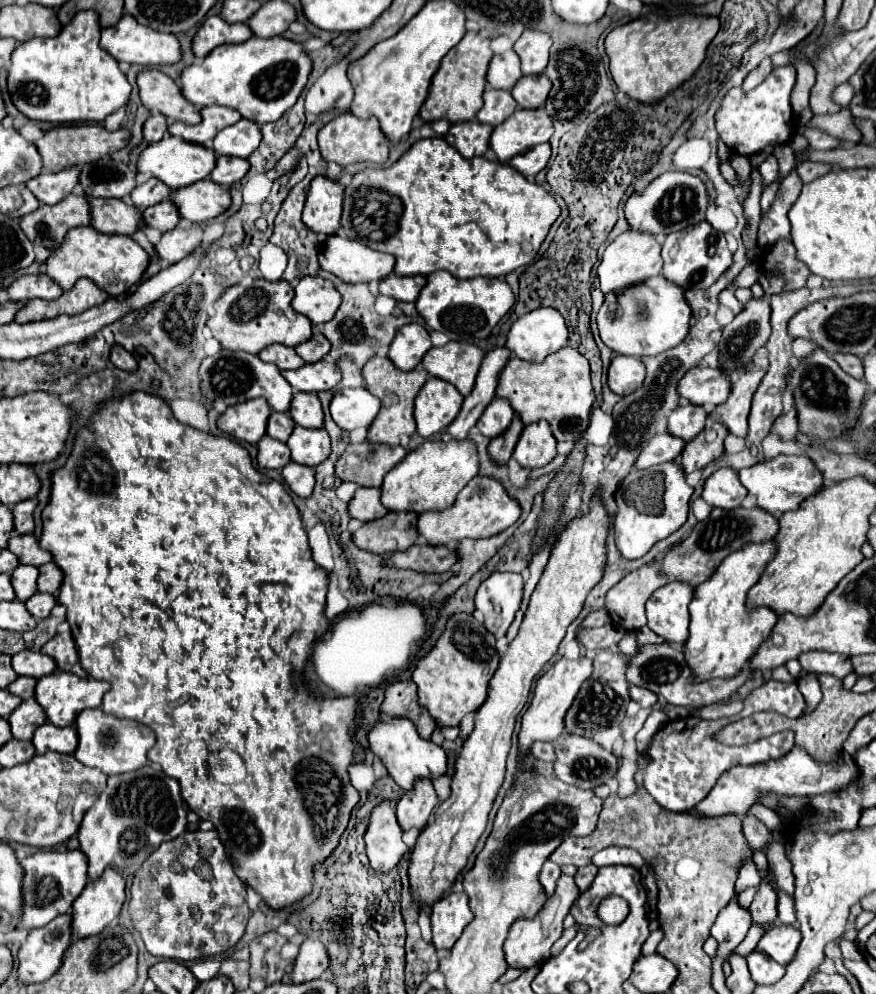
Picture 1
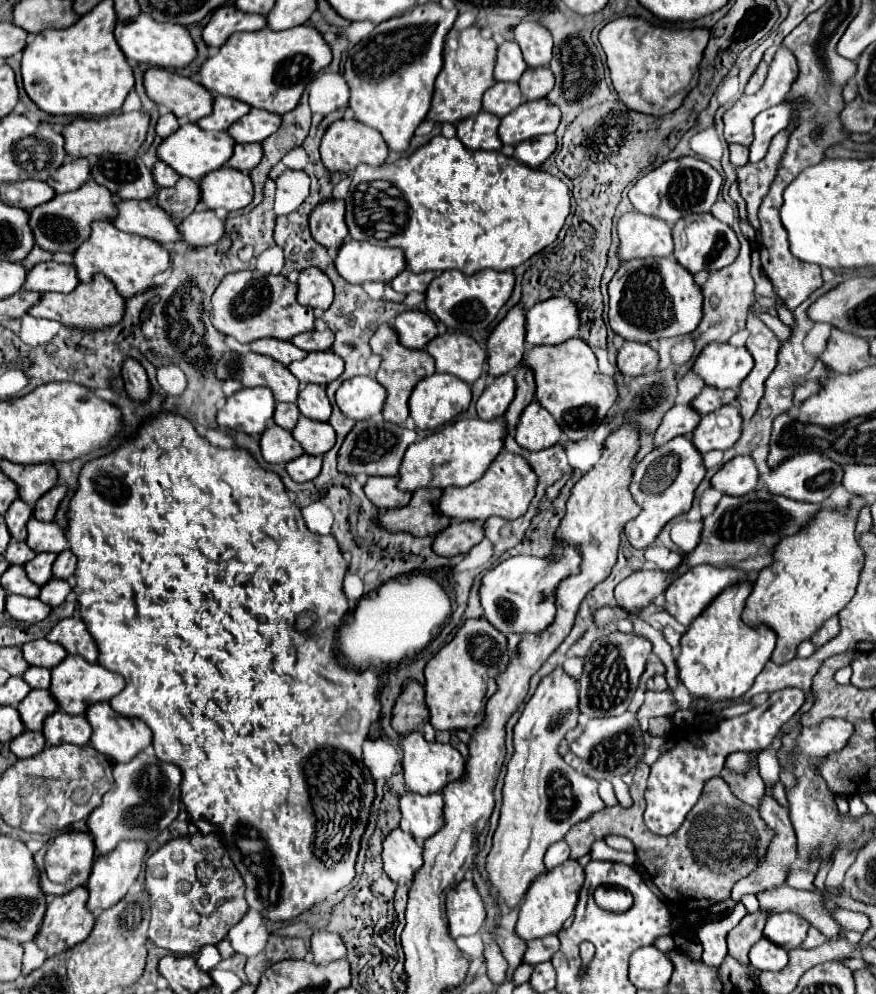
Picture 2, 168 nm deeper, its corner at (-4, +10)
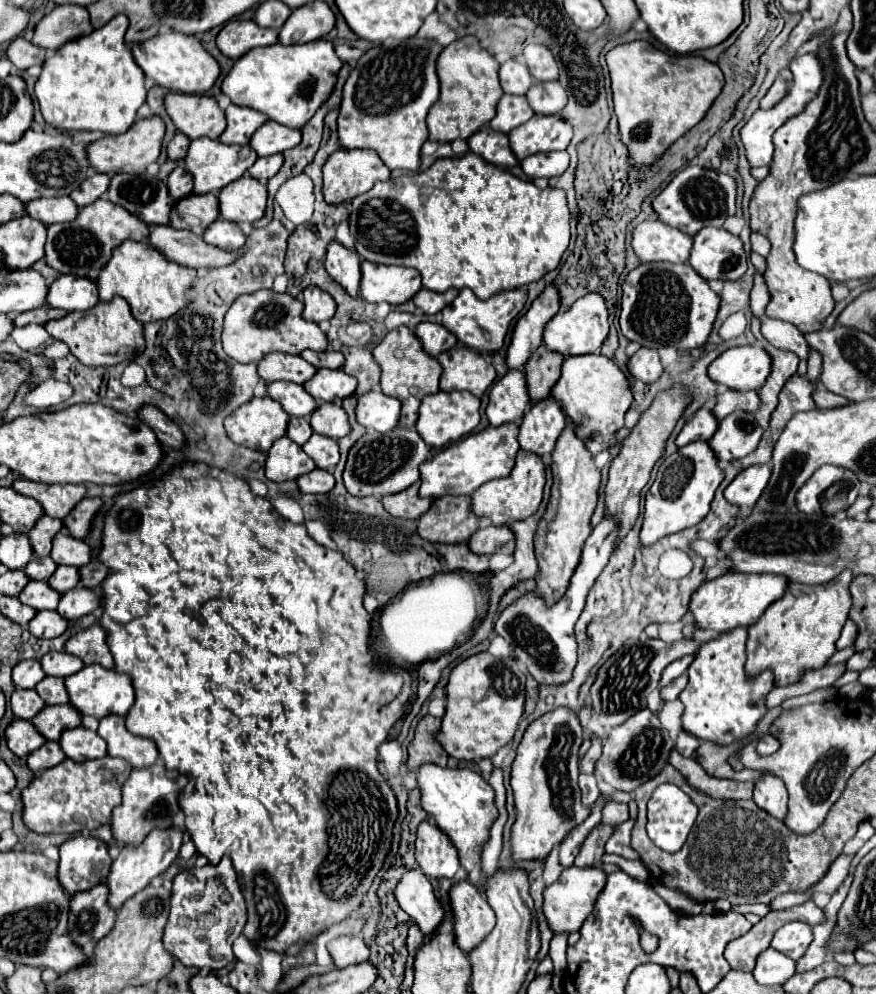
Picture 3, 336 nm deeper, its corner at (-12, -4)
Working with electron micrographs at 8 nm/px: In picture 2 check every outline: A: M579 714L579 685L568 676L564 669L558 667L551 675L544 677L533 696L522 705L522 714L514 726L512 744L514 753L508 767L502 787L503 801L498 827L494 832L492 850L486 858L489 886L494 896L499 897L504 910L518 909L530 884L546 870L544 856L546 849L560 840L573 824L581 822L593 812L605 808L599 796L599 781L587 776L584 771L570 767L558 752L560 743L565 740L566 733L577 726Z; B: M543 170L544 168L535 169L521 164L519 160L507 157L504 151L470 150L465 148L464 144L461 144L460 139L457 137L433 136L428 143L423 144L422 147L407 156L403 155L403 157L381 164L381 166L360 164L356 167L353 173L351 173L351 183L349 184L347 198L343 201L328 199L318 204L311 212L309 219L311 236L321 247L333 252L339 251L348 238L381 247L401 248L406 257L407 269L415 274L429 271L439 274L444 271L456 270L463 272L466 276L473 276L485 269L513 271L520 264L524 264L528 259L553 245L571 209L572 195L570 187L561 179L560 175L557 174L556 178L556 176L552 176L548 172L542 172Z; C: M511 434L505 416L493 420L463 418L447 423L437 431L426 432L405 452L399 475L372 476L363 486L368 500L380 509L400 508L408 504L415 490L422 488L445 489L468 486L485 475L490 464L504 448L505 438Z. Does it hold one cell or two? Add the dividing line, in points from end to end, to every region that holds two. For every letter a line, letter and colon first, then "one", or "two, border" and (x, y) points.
A: one
B: two, border (343, 200), (344, 221), (349, 237)
C: two, border (399, 475), (397, 486), (402, 490), (413, 492)

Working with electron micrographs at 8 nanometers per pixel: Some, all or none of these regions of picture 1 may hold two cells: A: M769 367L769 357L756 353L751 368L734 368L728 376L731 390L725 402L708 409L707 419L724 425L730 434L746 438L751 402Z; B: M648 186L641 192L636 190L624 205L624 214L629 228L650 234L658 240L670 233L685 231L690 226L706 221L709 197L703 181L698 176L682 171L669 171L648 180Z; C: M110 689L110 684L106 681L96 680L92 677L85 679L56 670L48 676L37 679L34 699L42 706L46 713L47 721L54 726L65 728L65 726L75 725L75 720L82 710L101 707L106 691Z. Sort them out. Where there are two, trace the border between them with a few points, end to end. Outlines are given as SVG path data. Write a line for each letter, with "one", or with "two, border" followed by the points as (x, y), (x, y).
A: one
B: one
C: one

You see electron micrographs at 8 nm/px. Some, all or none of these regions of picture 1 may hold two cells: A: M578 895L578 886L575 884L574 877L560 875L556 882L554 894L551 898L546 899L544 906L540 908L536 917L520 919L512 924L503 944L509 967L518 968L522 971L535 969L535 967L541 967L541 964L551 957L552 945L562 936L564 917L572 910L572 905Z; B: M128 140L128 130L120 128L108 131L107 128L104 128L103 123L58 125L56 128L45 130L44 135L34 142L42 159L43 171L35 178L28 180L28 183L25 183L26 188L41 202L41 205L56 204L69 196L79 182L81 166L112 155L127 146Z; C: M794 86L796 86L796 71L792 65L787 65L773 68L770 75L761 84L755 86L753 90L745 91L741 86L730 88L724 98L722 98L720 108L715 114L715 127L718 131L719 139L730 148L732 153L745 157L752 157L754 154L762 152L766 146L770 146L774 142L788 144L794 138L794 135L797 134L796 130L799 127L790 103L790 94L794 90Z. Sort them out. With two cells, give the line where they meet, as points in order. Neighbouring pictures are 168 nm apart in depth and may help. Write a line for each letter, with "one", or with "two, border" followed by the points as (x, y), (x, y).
A: one
B: two, border (80, 166), (70, 165), (54, 172), (43, 171)
C: one

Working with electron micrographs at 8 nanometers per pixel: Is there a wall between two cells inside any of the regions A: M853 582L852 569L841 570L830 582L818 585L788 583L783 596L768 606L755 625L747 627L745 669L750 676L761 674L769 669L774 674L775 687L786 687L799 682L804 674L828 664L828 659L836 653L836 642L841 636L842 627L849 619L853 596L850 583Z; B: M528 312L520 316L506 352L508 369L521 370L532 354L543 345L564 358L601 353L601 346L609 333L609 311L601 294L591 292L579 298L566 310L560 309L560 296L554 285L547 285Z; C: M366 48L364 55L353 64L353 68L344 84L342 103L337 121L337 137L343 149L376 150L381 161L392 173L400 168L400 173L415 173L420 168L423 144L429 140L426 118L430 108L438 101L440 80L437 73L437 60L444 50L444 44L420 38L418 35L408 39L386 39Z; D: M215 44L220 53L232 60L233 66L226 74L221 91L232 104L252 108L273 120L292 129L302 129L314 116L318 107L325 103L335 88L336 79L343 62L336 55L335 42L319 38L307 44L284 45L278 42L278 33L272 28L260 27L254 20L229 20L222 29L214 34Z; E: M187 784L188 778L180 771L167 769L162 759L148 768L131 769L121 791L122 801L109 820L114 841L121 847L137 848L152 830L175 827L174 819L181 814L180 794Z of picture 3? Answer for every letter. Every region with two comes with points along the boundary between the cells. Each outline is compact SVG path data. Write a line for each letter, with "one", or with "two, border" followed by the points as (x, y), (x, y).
A: one
B: two, border (559, 308), (543, 328), (543, 344)
C: one
D: two, border (277, 42), (253, 47), (234, 62)
E: one

